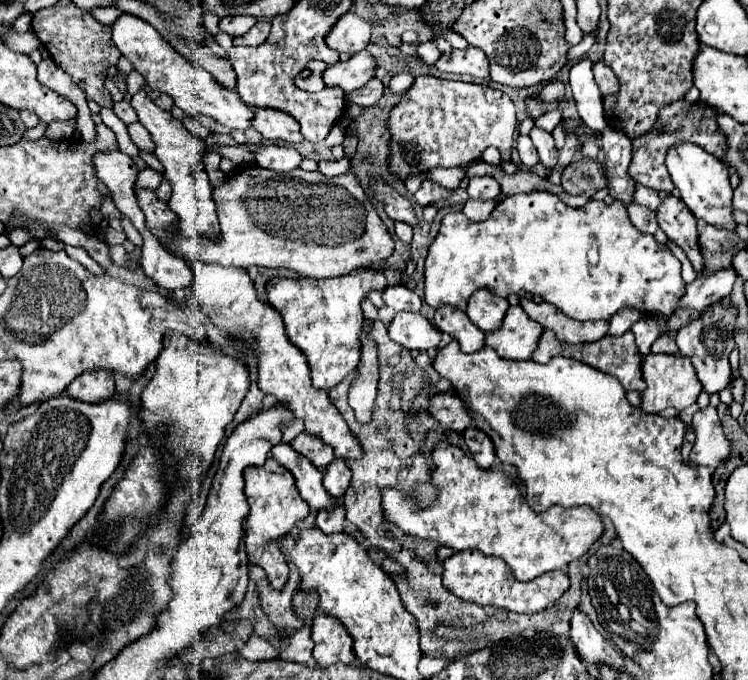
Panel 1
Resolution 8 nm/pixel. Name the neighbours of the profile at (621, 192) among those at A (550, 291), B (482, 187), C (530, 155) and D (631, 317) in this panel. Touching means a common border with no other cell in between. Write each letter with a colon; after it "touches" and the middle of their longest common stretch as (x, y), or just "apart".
A: touches (621, 201)
B: apart
C: apart
D: apart

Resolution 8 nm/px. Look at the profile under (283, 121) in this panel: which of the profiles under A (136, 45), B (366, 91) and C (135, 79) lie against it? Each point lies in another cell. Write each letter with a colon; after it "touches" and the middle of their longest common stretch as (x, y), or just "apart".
A: touches (252, 115)
B: apart
C: apart

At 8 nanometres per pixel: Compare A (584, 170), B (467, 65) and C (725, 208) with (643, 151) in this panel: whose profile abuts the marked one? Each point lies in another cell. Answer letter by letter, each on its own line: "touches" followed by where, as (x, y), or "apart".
A: apart
B: apart
C: touches (675, 144)

